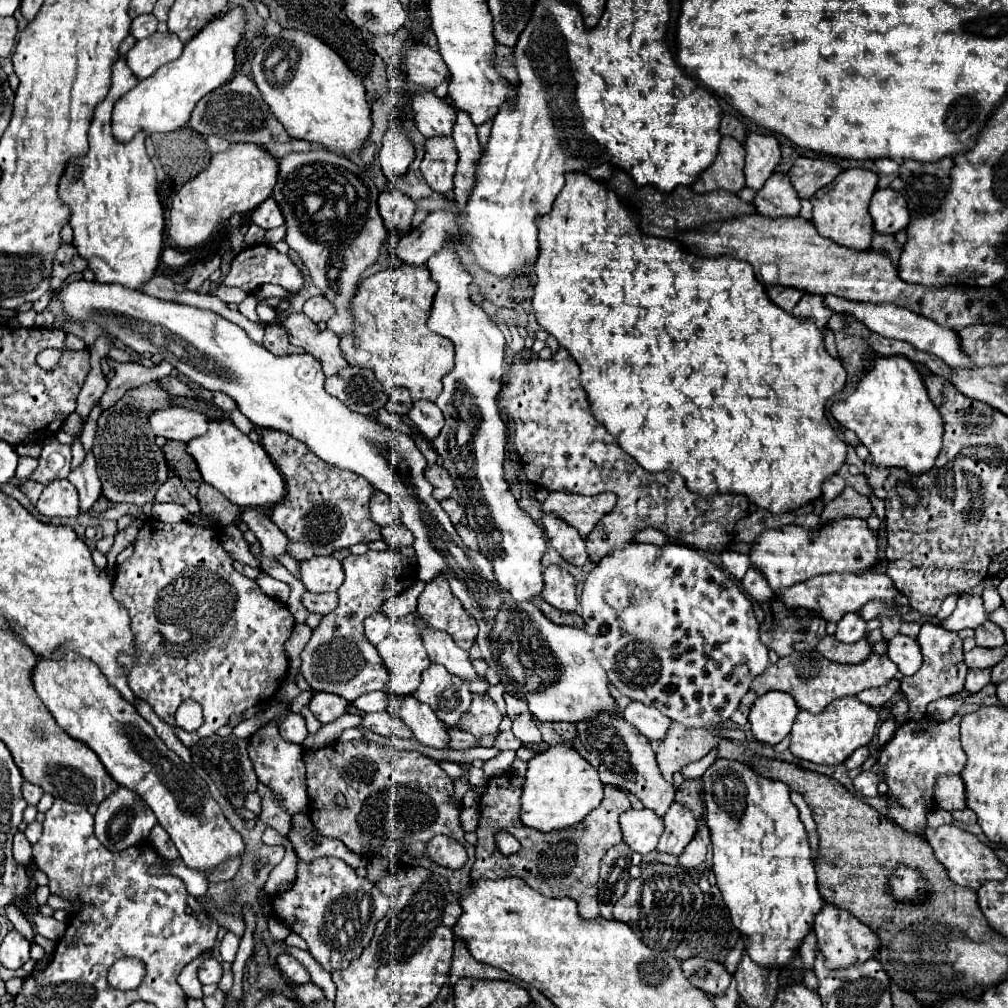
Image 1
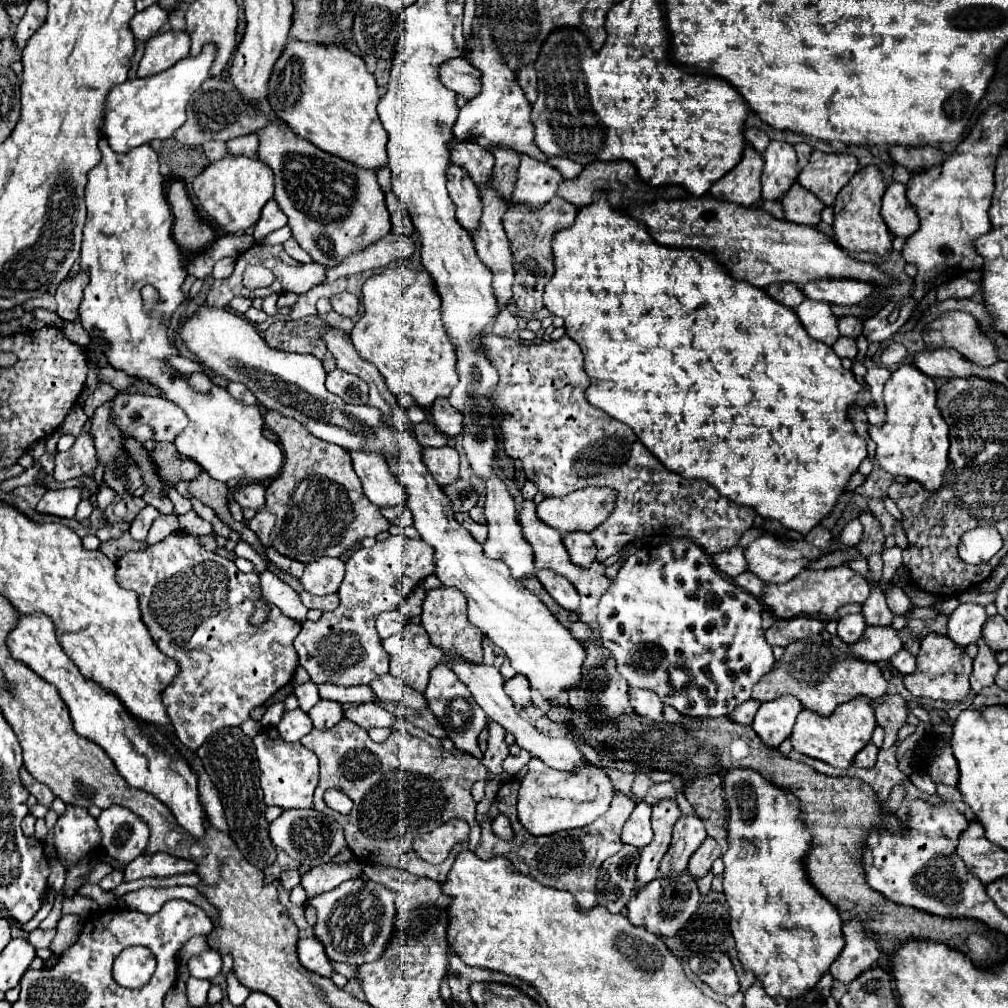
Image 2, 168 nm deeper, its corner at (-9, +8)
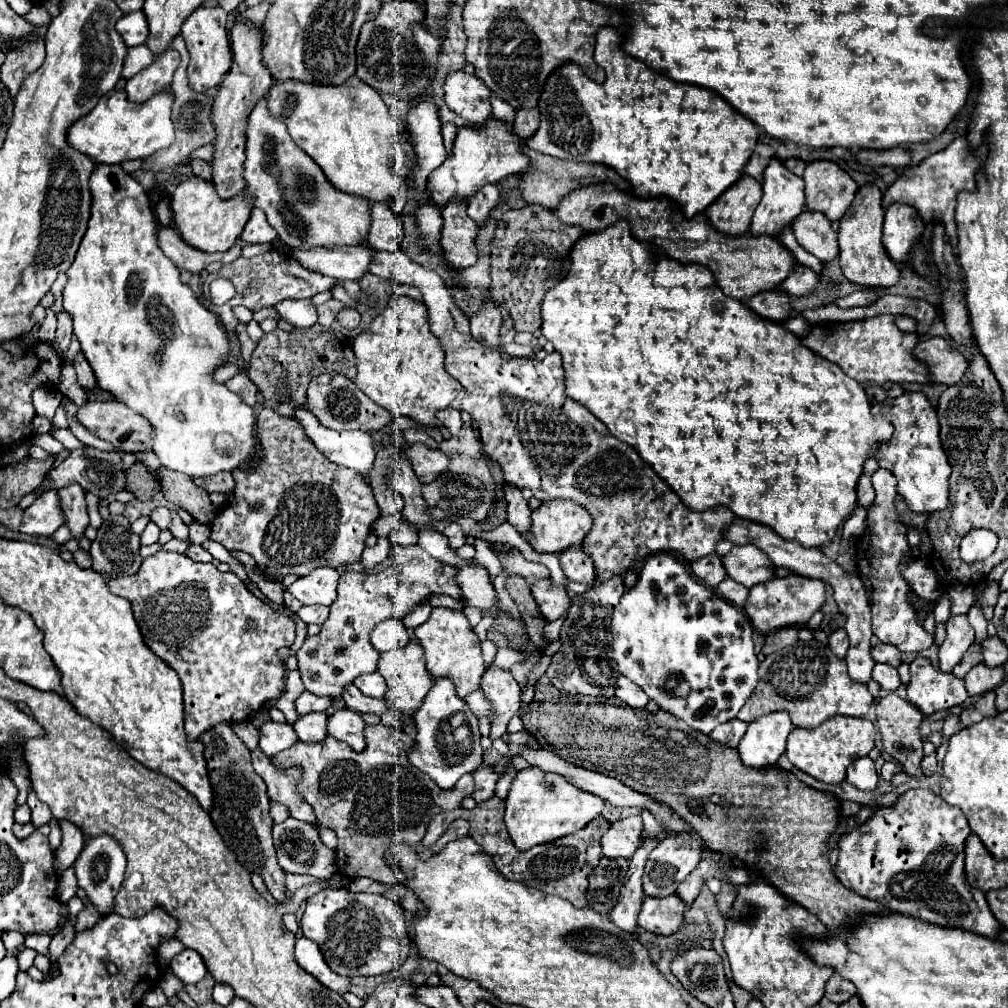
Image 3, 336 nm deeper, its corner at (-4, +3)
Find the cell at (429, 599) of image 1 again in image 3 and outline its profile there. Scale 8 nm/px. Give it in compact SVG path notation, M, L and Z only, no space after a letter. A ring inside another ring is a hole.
M443 606L433 608L429 620L415 628L415 636L425 650L427 670L433 678L449 678L455 684L455 690L461 698L465 698L469 692L479 688L481 676L485 672L483 658L481 658L481 646L463 610L451 610Z

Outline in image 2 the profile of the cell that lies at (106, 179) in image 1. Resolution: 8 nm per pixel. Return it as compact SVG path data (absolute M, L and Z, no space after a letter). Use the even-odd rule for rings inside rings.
M104 137L100 139L98 147L102 151L102 161L88 173L86 185L88 219L84 225L80 269L88 273L88 285L84 287L84 299L80 305L80 323L90 337L102 339L108 345L104 349L104 355L114 369L154 385L156 389L160 389L164 399L176 403L178 407L182 407L182 411L186 411L188 425L184 427L184 431L178 433L178 439L174 439L176 451L180 455L196 461L216 481L222 483L260 481L266 485L270 479L278 475L284 455L276 443L264 437L264 417L260 413L260 407L244 405L242 401L228 395L226 387L214 383L208 393L194 391L188 385L188 375L182 375L180 371L166 363L168 357L178 355L178 349L174 347L166 329L170 327L170 319L176 313L176 309L188 299L188 295L182 291L182 283L188 273L182 265L182 249L172 239L174 217L162 189L162 175L158 173L158 155L150 145L142 145L120 155L110 149ZM144 285L152 285L160 297L160 303L152 311L146 311L142 303L140 289Z

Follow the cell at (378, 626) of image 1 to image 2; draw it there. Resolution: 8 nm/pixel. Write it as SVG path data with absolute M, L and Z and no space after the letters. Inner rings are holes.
M398 609L388 611L388 613L380 613L376 619L376 629L378 629L378 637L384 641L396 633L400 633L406 625L406 619L402 617L402 613Z

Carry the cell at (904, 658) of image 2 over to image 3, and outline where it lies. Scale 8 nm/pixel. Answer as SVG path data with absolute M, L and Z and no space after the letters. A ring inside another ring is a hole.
M875 664L873 678L881 684L883 690L895 690L901 686L901 678L899 678L897 668L893 668L889 664Z

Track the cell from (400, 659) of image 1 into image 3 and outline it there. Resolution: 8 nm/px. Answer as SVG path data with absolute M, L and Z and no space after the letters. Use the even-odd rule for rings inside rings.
M409 642L401 650L383 652L381 658L379 658L379 674L385 678L385 682L389 686L389 692L387 692L389 708L395 708L395 712L407 714L407 716L411 716L423 704L423 698L427 696L427 692L431 688L431 682L433 682L431 674L427 672L425 656L421 652L419 642Z

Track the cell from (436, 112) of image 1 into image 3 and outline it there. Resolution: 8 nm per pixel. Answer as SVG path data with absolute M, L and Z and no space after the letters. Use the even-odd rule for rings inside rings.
M485 184L469 198L469 216L481 226L497 204L499 204L499 188L495 184Z

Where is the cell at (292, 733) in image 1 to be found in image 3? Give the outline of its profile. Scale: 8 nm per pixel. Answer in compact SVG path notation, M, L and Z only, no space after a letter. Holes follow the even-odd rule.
M269 720L259 728L259 732L261 732L259 746L267 756L275 756L275 754L279 754L281 750L293 746L299 740L295 728L287 722Z

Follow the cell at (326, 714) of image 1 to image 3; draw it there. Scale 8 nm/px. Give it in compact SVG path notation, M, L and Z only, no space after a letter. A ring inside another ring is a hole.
M311 712L299 716L293 724L301 742L321 742L327 736L327 714L325 712Z

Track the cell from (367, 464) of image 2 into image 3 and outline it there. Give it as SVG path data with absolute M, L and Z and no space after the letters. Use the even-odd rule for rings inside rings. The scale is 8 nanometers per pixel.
M297 410L295 418L303 424L307 436L313 440L313 444L333 462L341 464L345 468L355 470L367 484L371 482L371 470L375 464L375 444L371 440L371 434L355 430L355 432L335 432L329 428L323 428L319 420L307 412Z

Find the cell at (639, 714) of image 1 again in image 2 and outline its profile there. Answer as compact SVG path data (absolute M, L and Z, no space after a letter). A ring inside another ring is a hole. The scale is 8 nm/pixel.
M628 687L628 695L630 695L630 705L634 705L634 711L640 717L650 719L654 723L662 721L662 701L658 699L658 695L654 691Z

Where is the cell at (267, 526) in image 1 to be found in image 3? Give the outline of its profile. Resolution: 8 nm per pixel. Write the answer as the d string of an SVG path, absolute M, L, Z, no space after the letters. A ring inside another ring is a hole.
M221 472L221 476L211 476L211 478L195 478L195 484L205 488L207 492L231 494L235 490L235 478L231 472Z

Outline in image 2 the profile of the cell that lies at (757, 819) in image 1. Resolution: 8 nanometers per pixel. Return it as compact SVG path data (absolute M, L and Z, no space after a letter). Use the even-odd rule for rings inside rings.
M732 769L732 771L728 771L724 775L724 797L726 797L726 803L730 807L730 817L728 817L728 851L722 857L722 861L726 865L726 871L724 871L724 895L726 895L726 903L730 905L730 929L732 929L734 941L736 941L738 959L742 963L742 969L752 971L760 979L760 983L762 983L762 987L766 989L768 995L784 997L786 1001L798 999L800 995L804 995L804 993L808 993L810 989L816 987L820 977L824 973L828 973L830 965L834 963L834 959L838 959L838 955L842 953L842 947L844 947L842 919L840 919L838 911L832 907L832 903L828 899L824 899L814 887L810 887L806 871L804 871L802 859L804 859L804 855L810 849L810 831L806 829L806 825L800 823L798 799L790 791L774 787L770 781L762 779L762 775L758 775L756 771L750 771L750 769Z

